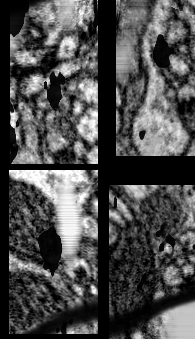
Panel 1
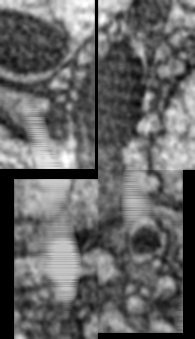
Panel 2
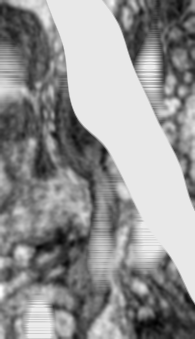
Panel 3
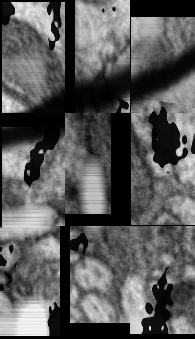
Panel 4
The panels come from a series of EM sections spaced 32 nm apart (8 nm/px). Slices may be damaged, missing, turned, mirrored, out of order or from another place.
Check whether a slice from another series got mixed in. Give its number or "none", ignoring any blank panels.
none

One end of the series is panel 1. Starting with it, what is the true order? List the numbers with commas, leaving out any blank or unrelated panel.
1, 3, 4, 2

